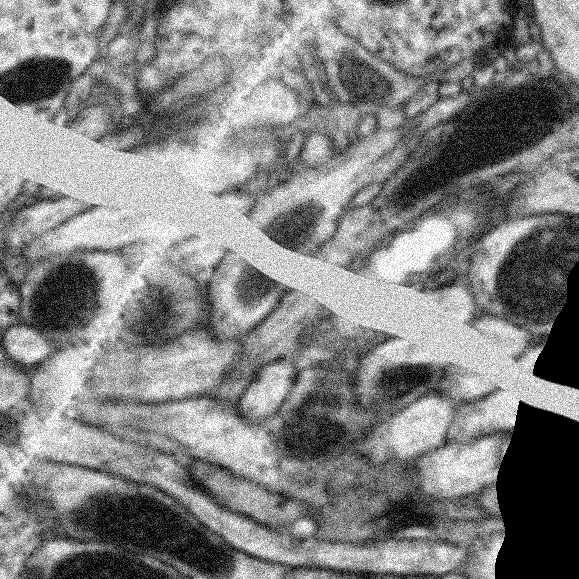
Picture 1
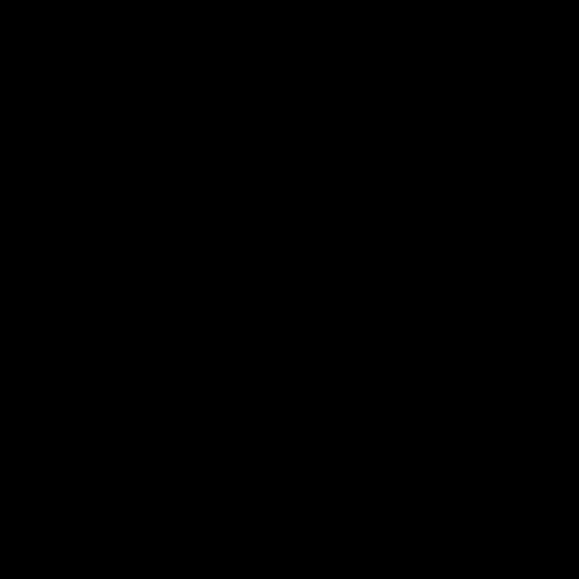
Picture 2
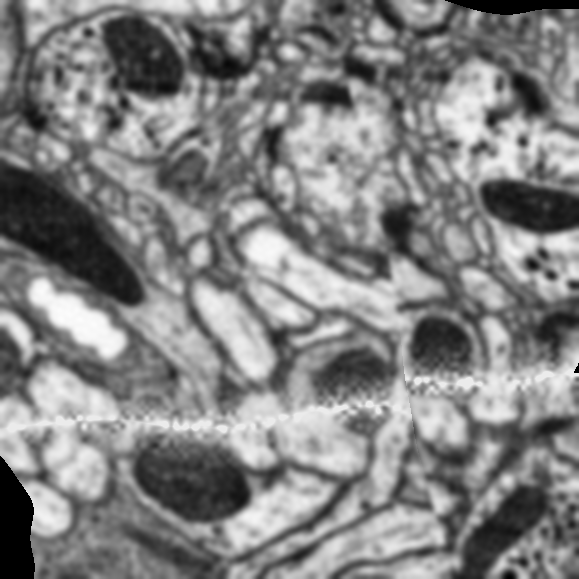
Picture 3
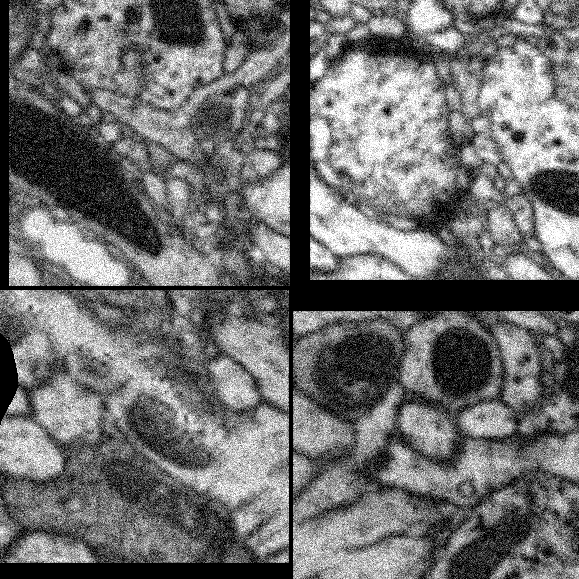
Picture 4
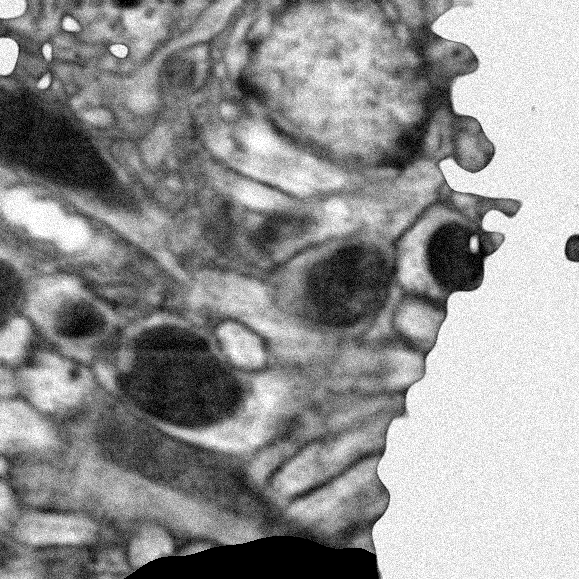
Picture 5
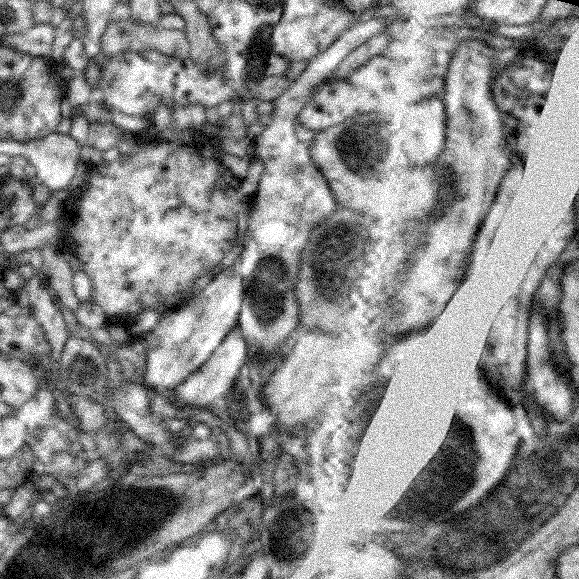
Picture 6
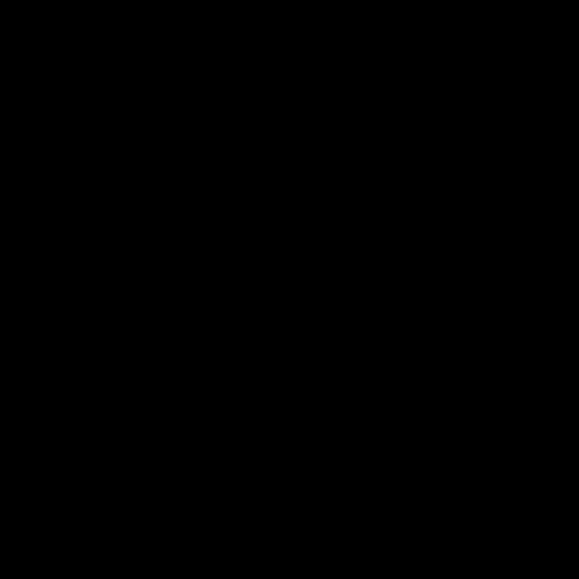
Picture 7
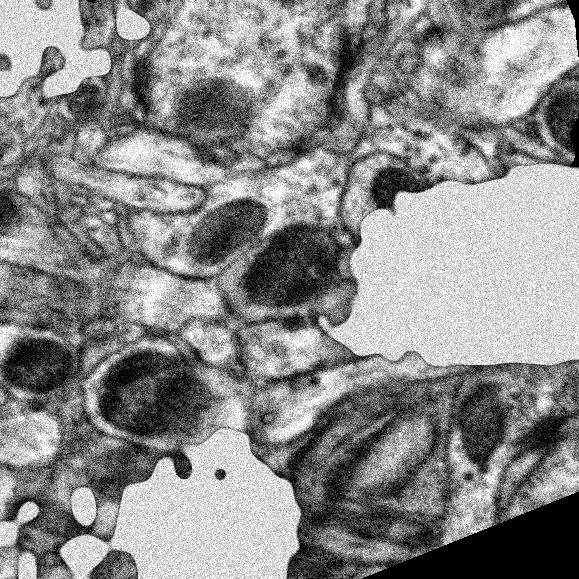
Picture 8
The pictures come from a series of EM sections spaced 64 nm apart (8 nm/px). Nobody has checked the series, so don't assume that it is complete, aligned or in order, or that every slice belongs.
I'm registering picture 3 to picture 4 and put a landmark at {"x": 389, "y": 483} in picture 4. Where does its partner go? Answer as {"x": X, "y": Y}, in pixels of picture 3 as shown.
{"x": 400, "y": 502}

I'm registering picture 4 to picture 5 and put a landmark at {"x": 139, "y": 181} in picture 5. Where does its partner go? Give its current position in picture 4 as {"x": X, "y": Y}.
{"x": 162, "y": 217}

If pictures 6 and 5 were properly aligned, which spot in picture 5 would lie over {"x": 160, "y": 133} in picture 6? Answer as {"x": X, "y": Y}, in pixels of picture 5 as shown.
{"x": 430, "y": 50}

